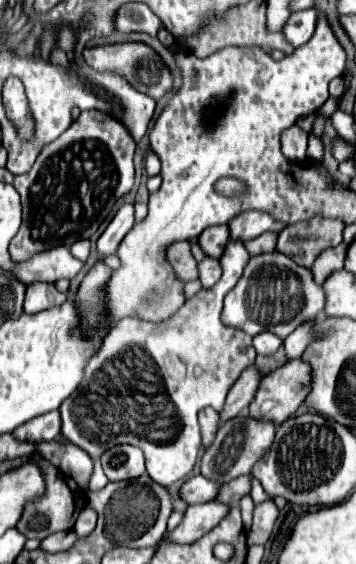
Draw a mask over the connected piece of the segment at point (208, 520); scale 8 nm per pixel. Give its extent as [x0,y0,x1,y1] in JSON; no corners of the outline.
[165,500,229,544]

